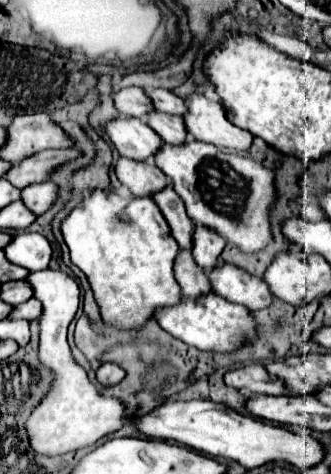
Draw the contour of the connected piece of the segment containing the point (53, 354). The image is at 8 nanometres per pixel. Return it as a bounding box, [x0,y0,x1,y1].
[23,268,127,456]

